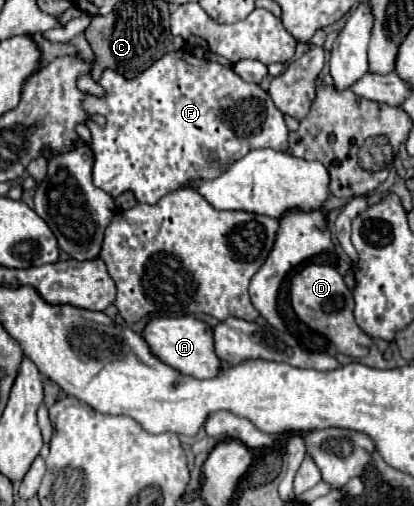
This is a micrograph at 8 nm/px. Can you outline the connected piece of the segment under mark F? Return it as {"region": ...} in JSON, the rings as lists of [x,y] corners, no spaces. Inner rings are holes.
{"region":[[[187,51],[165,53],[149,69],[129,81],[105,69],[97,83],[103,87],[105,95],[95,97],[85,93],[81,105],[87,115],[99,113],[107,119],[105,129],[91,127],[91,119],[87,119],[85,125],[91,131],[95,185],[111,197],[131,191],[139,203],[153,205],[163,195],[185,187],[191,179],[217,177],[225,171],[221,167],[251,149],[263,147],[263,115],[265,147],[275,151],[287,151],[289,147],[289,131],[283,113],[273,105],[269,93],[255,83],[243,81],[223,65],[197,59]],[[229,139],[241,141],[241,151],[237,155],[227,155],[225,151],[217,153],[217,159],[223,163],[217,169],[215,147],[219,149],[219,145]]]}

